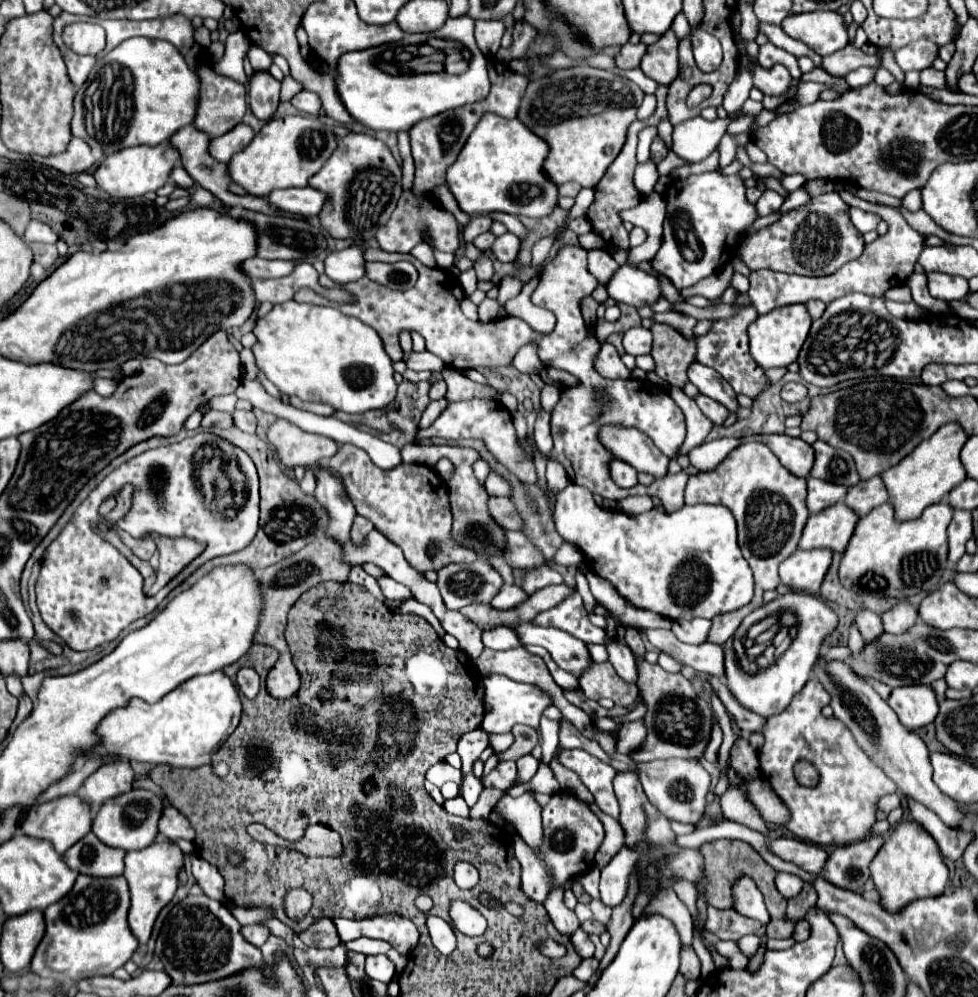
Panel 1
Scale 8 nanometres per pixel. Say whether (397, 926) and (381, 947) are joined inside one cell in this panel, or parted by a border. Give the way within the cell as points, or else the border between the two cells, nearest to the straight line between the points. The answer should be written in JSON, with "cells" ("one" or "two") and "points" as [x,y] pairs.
{"cells":"two","points":[[345,943],[348,943],[352,940],[360,939],[361,937],[368,937],[384,939],[386,942],[389,942],[392,945],[392,948]]}

